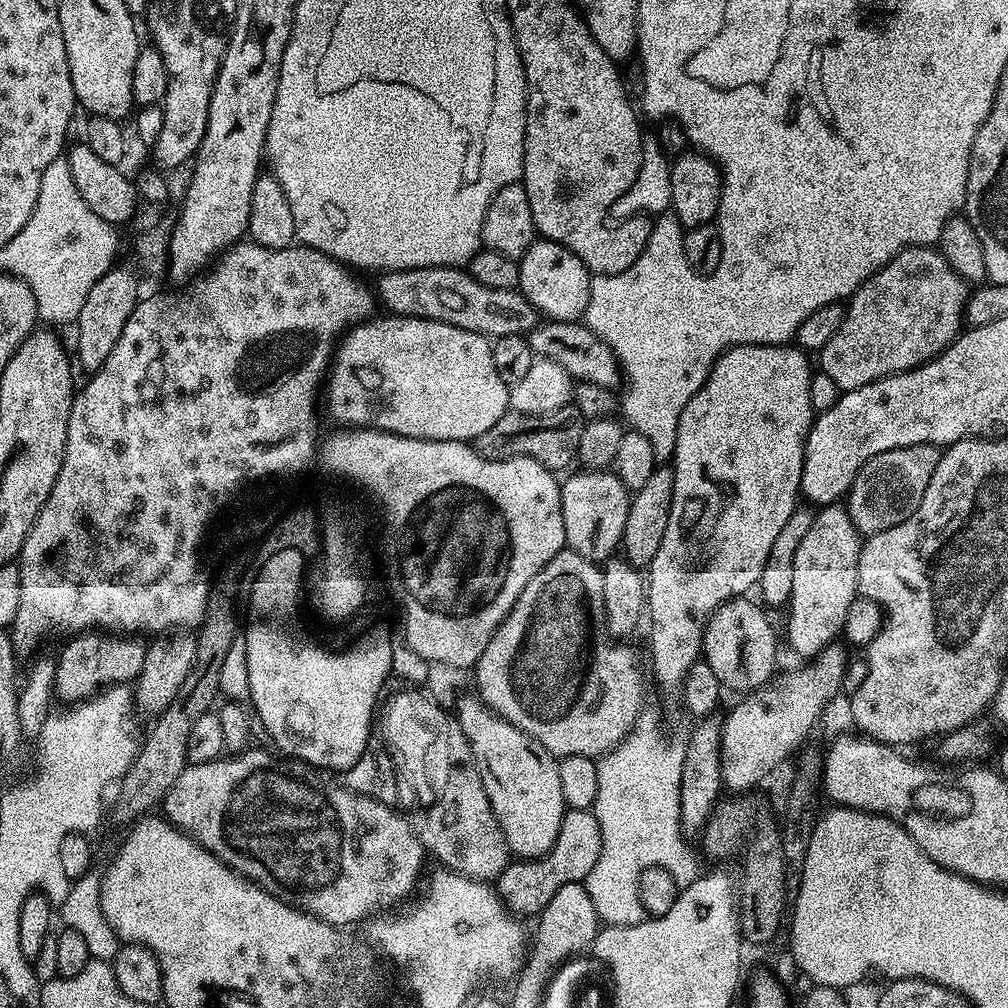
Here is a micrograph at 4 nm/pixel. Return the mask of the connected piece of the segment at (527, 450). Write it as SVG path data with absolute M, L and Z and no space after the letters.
M575 406L559 408L550 414L518 414L509 410L486 430L486 434L474 441L474 447L491 460L509 460L515 456L534 458L552 473L560 474L571 460L577 459L578 442L585 423L584 416Z

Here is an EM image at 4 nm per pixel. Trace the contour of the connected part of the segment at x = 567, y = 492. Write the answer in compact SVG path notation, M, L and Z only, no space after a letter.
M579 471L560 485L564 543L575 555L593 562L603 562L621 547L630 491L615 471Z

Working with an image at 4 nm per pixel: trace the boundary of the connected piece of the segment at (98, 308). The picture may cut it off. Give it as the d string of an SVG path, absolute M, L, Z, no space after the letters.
M113 266L101 280L94 282L94 286L90 286L90 294L86 294L86 298L82 302L82 310L74 322L74 329L76 328L74 360L79 367L81 364L86 370L85 373L88 374L98 371L102 366L102 362L106 362L106 358L110 358L110 350L114 350L114 342L118 342L118 334L122 334L122 326L126 326L126 318L130 318L138 299L135 274L128 268L120 267Z

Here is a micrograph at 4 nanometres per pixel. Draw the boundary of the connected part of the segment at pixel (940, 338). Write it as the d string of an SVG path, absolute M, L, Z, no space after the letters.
M913 246L911 248L903 248L889 264L879 268L867 282L861 284L860 289L847 301L844 321L842 326L838 326L838 334L834 334L834 338L830 338L830 342L826 342L826 346L821 348L818 353L818 359L820 359L820 364L818 364L819 371L830 374L830 378L834 378L834 382L838 382L840 389L844 392L849 392L855 388L866 386L875 380L881 380L899 372L908 372L911 368L922 366L927 360L932 360L942 350L949 348L956 341L956 337L960 335L964 324L964 304L968 301L969 295L969 285L961 276L954 274L954 270L950 270L950 262L946 262L944 255L935 247Z

